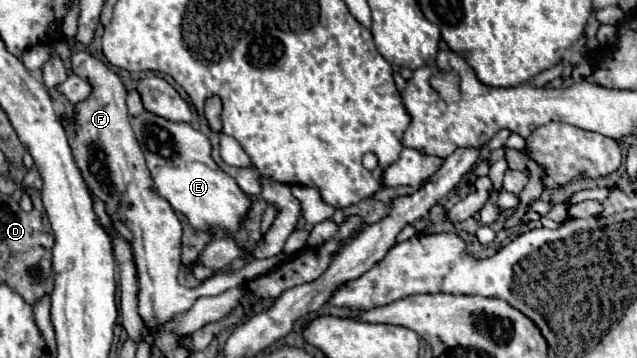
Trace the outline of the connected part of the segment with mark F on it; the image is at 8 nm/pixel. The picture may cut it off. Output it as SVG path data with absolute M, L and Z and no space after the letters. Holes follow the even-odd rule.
M83 51L73 53L71 69L75 75L85 77L93 85L93 93L89 99L77 103L77 115L73 125L67 123L63 115L59 115L59 119L67 129L69 145L73 149L75 163L83 173L83 179L93 187L95 197L99 197L107 205L107 213L111 217L115 217L115 205L117 205L117 217L133 233L131 245L133 245L137 277L139 277L139 295L137 295L139 315L143 317L143 323L149 329L161 329L175 315L189 311L197 297L217 296L227 289L241 285L246 279L248 281L271 271L286 261L287 256L284 253L268 259L254 259L231 276L215 274L196 288L179 285L177 273L181 265L181 223L173 207L153 191L153 179L149 177L143 151L137 145L135 133L129 123L125 83L117 73L113 73L101 61L97 61L95 57ZM93 149L101 149L101 153L105 153L105 169L109 169L109 177L105 177L105 185L101 185L101 181L97 181L93 173L89 173L89 153L93 153Z

